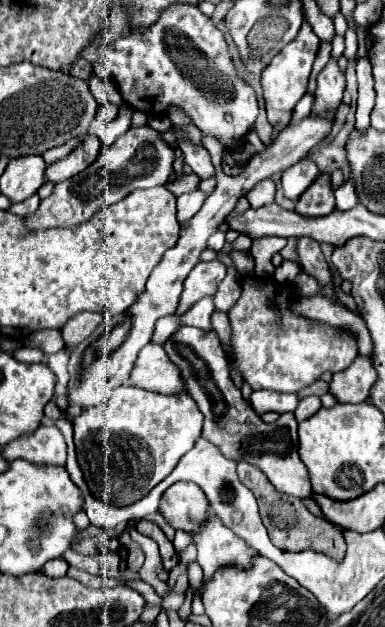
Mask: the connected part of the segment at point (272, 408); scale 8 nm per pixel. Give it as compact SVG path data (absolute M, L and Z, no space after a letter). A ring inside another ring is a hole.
M253 392L251 406L261 416L265 412L293 412L299 404L297 394L283 394L283 392Z

